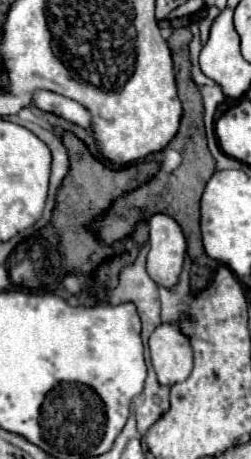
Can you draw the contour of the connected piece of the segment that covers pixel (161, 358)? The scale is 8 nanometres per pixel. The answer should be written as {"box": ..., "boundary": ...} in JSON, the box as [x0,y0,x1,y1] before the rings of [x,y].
{"box":[149,324,193,386],"boundary":[[[161,324],[149,338],[151,362],[161,386],[183,382],[193,368],[193,350],[189,340],[179,334],[177,324]]]}

